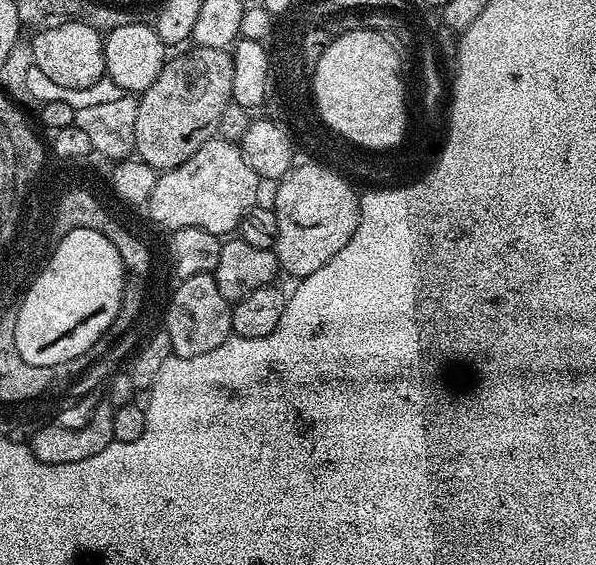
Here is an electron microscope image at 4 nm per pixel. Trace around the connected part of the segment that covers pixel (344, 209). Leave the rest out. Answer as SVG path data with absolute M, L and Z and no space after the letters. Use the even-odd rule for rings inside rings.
M318 162L314 167L305 168L298 163L275 184L277 193L271 207L275 222L279 222L275 249L277 263L280 271L292 278L315 274L319 266L327 266L327 262L331 262L331 258L351 242L351 234L355 234L355 226L359 226L359 215L355 212L359 197L355 194L354 185L329 166Z

